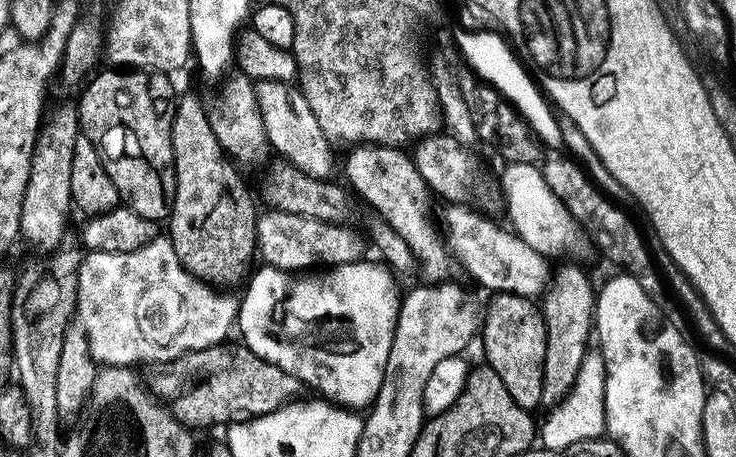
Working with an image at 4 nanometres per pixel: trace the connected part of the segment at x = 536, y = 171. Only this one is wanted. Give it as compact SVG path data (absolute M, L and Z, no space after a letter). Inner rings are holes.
M508 164L500 176L508 216L516 227L515 235L530 246L537 257L560 256L580 240L581 229L568 213L568 207L546 186L546 178L536 164ZM580 231L580 232L579 232Z

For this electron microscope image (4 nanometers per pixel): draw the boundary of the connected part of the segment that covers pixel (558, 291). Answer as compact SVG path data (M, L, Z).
M564 268L556 276L548 297L542 300L544 321L547 324L546 358L544 359L544 386L542 388L541 405L551 410L560 404L574 384L578 376L578 366L582 366L582 358L590 347L588 335L594 332L594 309L596 296L588 276L580 268Z

